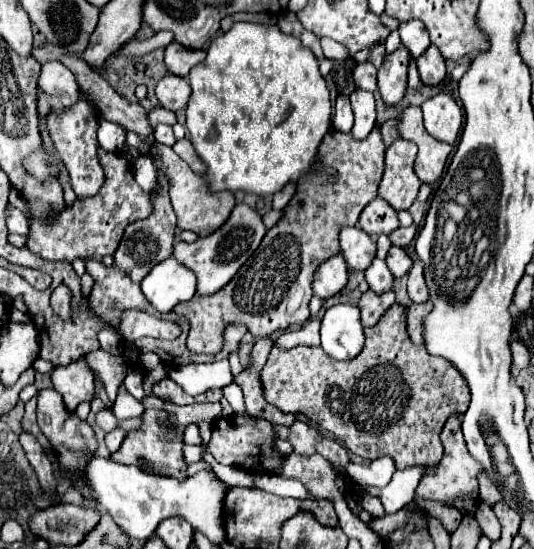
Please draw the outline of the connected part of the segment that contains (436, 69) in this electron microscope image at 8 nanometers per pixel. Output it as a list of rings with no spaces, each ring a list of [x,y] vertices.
[[[430,45],[426,49],[426,53],[416,59],[416,65],[418,65],[420,79],[424,85],[438,85],[446,79],[444,59],[442,59],[438,47],[434,47],[434,45]]]

